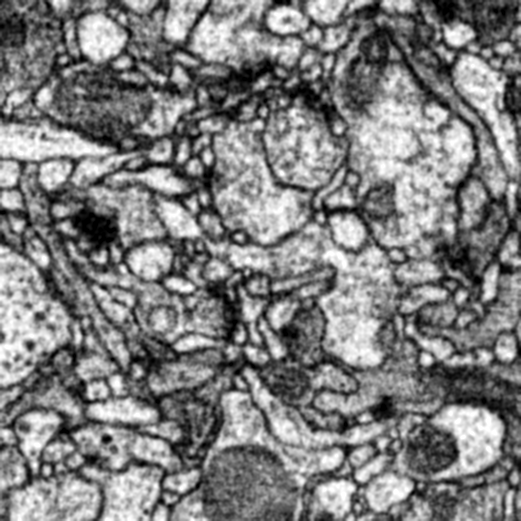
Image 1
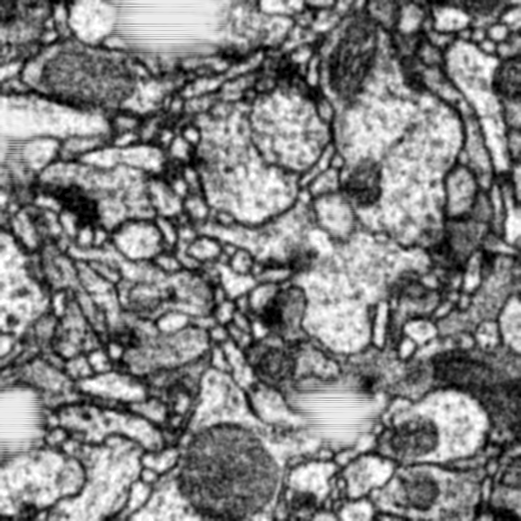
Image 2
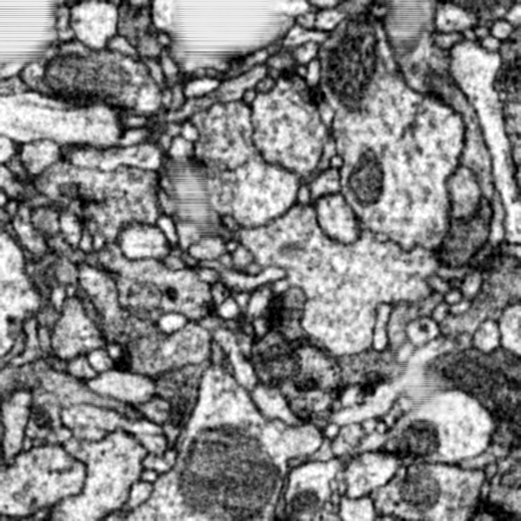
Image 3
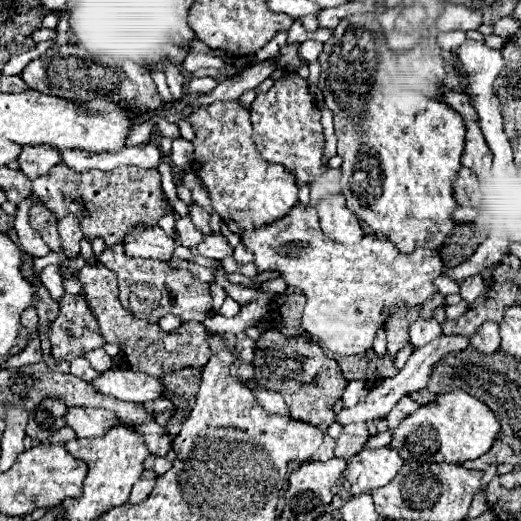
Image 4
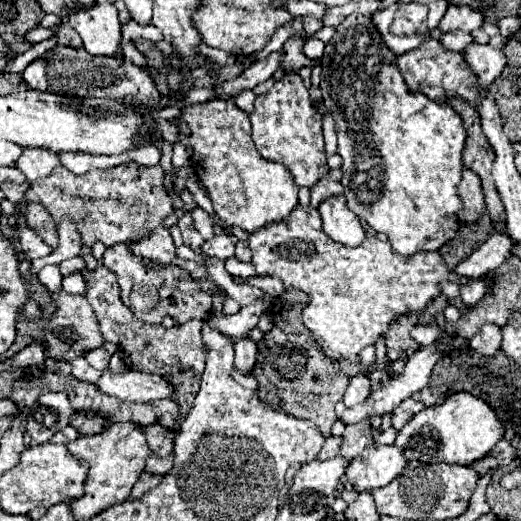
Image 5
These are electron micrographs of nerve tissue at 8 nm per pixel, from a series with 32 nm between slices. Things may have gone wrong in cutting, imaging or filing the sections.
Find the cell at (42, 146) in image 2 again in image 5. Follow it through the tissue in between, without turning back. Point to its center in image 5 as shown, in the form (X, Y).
(37, 164)

